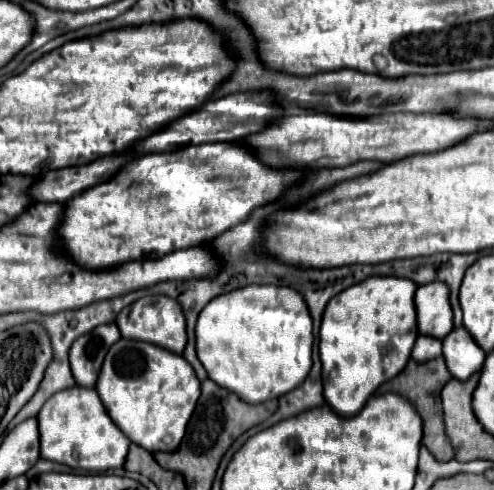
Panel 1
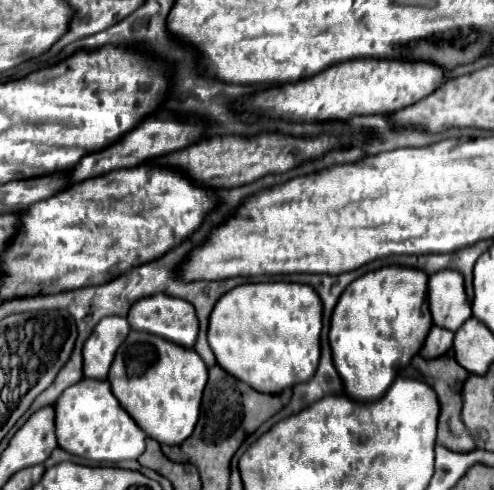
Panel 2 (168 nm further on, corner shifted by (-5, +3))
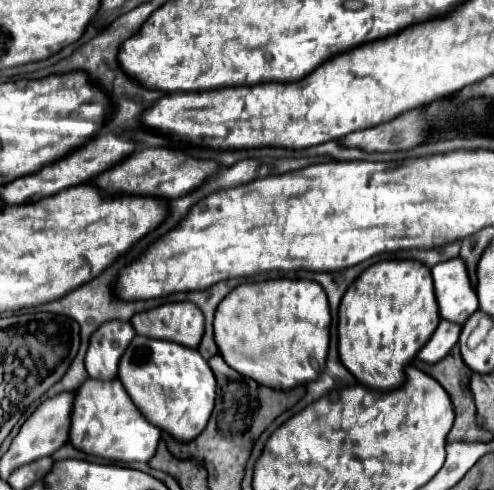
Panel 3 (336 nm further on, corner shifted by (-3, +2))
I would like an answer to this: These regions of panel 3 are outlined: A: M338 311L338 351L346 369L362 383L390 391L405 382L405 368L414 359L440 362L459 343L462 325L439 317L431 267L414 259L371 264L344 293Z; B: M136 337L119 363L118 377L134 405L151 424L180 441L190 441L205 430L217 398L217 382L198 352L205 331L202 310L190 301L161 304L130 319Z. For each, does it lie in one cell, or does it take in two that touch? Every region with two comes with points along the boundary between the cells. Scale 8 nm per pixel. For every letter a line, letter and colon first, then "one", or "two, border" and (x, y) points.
A: two, border (441, 319), (417, 352), (415, 358)
B: two, border (137, 335), (164, 338), (196, 349)

